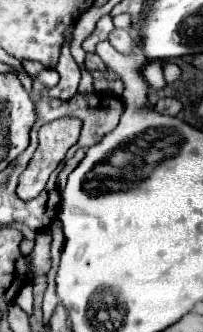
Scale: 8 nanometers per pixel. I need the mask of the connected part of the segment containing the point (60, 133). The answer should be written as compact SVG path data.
M76 117L56 119L40 129L38 149L20 175L20 183L16 189L20 199L29 201L42 192L50 173L62 163L68 149L78 141L80 131L82 121Z

